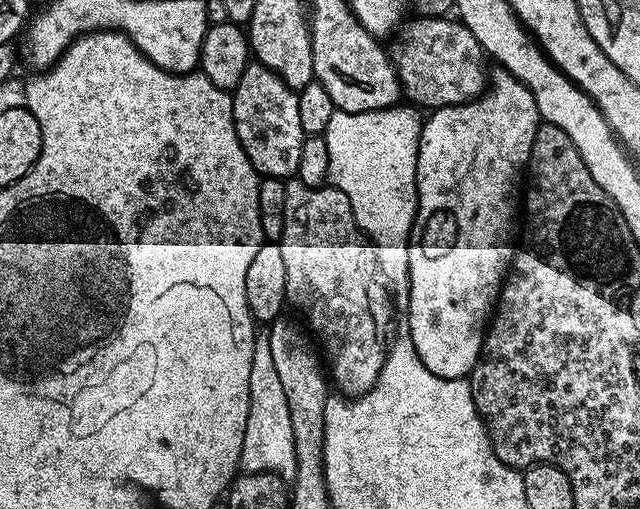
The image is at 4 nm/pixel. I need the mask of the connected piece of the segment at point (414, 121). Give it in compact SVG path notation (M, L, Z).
M394 106L380 108L370 112L342 112L334 110L331 114L331 122L327 122L327 130L323 133L327 142L327 158L329 159L329 180L332 187L338 188L343 194L347 194L347 202L351 202L351 210L355 214L355 222L361 231L377 245L377 266L392 295L401 299L401 302L409 299L409 231L413 228L413 219L417 216L417 151L419 150L419 138L423 116L416 107Z

